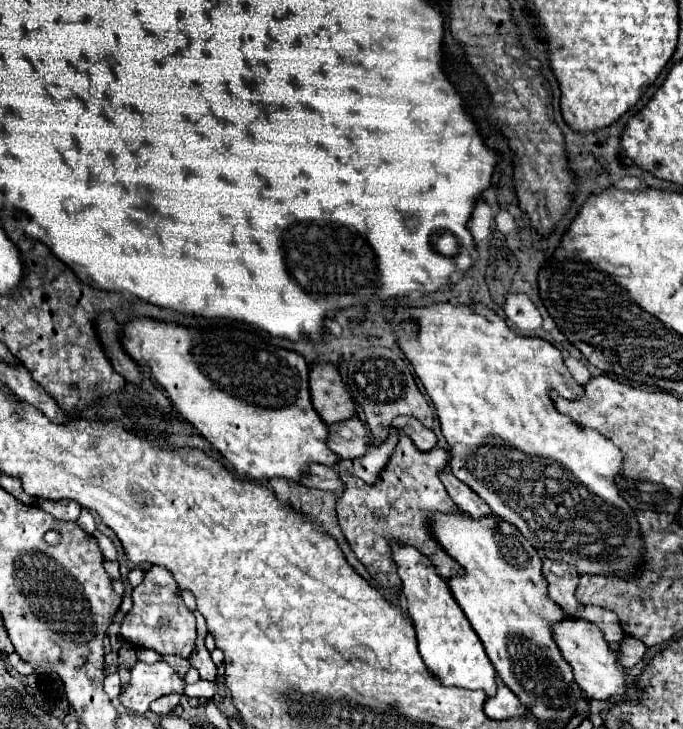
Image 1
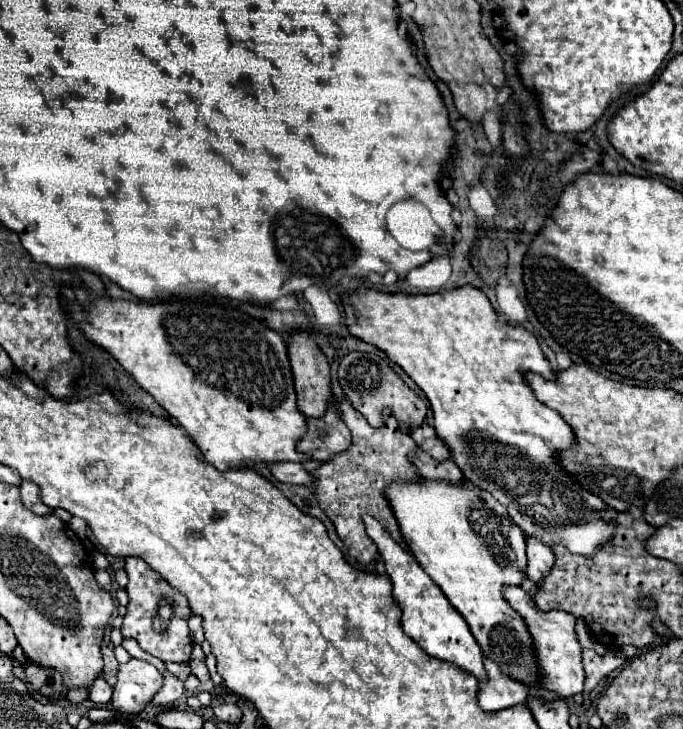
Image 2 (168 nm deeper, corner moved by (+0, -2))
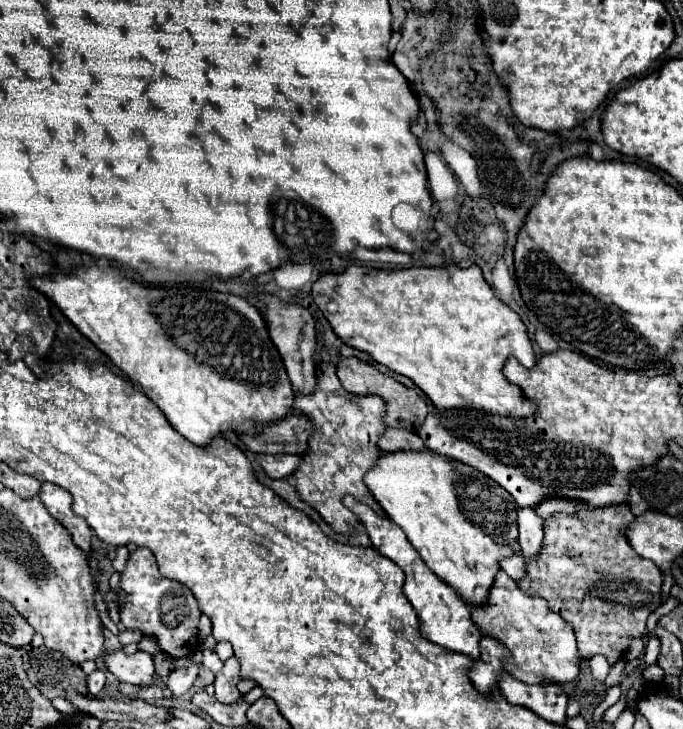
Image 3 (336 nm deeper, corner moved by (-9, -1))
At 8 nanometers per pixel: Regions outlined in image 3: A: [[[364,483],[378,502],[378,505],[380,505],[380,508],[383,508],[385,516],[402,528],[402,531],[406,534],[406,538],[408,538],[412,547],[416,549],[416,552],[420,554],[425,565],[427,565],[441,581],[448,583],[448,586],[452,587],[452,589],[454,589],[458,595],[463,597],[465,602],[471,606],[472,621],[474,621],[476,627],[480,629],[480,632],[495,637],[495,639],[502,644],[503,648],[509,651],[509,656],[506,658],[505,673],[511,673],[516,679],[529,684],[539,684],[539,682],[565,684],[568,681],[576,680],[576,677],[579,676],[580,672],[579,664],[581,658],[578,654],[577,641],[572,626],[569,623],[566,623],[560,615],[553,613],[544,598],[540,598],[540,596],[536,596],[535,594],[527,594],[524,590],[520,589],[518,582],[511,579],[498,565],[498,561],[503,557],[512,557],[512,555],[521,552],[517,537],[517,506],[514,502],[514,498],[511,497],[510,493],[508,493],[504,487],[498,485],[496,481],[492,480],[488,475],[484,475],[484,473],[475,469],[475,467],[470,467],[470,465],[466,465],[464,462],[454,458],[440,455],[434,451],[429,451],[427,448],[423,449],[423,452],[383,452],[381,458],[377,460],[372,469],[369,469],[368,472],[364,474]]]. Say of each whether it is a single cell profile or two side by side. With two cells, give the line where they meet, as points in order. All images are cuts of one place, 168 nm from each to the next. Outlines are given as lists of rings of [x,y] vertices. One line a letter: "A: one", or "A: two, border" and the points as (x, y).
A: two, border (501, 570), (494, 575), (485, 601), (480, 605), (471, 606)

